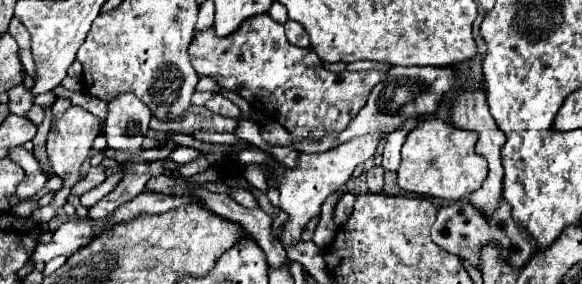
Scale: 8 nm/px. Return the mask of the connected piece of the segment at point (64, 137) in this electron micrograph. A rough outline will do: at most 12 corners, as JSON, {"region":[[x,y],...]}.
{"region":[[70,106],[46,140],[54,174],[80,182],[100,120]]}

